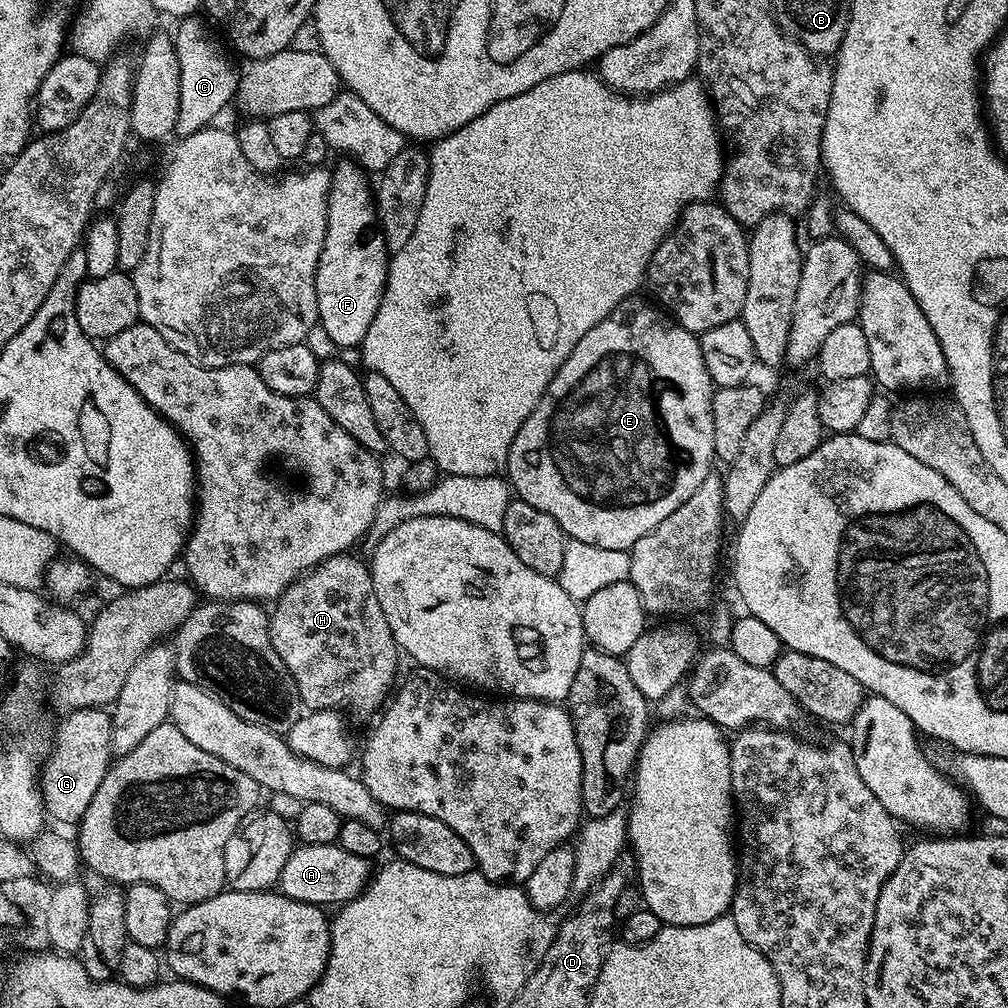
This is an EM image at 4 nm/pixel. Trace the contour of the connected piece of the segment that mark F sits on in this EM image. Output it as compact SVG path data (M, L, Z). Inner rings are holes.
M344 158L337 168L333 167L331 169L332 181L330 182L330 190L328 191L328 221L326 222L326 238L324 239L324 252L318 258L318 270L316 271L316 297L318 298L318 323L320 324L323 330L326 330L326 334L328 335L328 344L334 346L337 344L337 349L343 350L348 348L357 348L359 349L360 345L364 343L364 339L366 338L366 330L370 330L370 322L374 322L374 318L378 314L378 306L382 302L382 298L384 297L384 287L388 285L388 266L390 263L390 253L388 248L384 244L384 235L380 233L380 220L376 217L376 198L374 195L373 185L368 184L368 179L370 179L369 173L365 171L365 169L361 168L359 164L353 162L351 159Z

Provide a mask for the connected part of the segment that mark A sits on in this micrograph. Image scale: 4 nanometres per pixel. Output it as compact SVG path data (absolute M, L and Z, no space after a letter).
M338 843L300 844L293 847L286 866L282 866L278 891L291 900L301 900L307 904L339 906L356 899L374 875L373 861L357 854L350 854Z

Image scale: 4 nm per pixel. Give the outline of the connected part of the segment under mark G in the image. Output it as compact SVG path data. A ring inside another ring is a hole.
M83 708L67 713L64 720L56 728L56 737L51 737L47 756L43 757L40 770L40 793L44 799L44 810L49 817L61 820L64 824L75 825L86 814L86 806L94 798L98 786L102 786L102 778L106 778L109 768L114 763L112 751L112 717L104 708Z

